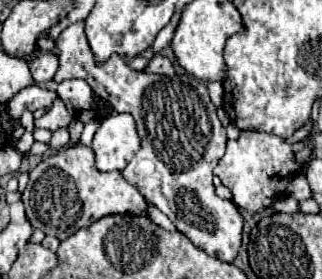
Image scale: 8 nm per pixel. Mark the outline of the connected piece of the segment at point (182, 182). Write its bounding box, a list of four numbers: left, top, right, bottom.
[52,21,244,263]

